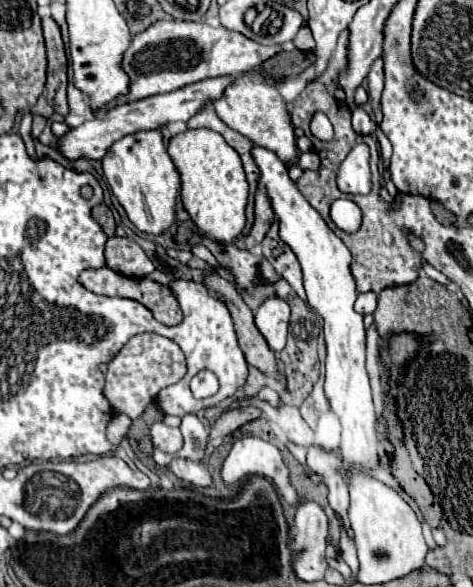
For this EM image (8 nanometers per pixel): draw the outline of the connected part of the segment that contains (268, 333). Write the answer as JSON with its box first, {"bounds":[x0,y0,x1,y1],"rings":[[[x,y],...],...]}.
{"bounds":[255,296,289,352],"rings":[[[279,296],[267,298],[255,312],[255,324],[259,332],[265,336],[267,344],[281,352],[287,340],[287,326],[289,326],[289,304]]]}

